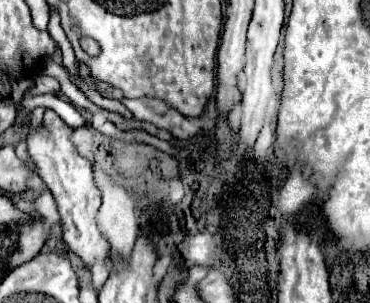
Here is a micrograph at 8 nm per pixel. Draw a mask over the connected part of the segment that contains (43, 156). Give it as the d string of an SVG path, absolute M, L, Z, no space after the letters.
M46 109L41 128L31 130L25 140L37 174L43 178L45 186L55 198L63 224L63 240L67 242L69 250L73 250L87 268L91 268L95 260L109 256L109 244L101 236L95 222L95 214L101 206L101 190L93 178L93 162L77 152L77 146L71 142L71 134L73 128L69 128L53 110Z

